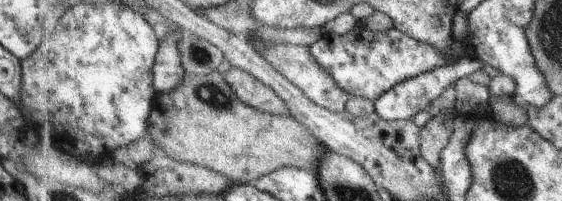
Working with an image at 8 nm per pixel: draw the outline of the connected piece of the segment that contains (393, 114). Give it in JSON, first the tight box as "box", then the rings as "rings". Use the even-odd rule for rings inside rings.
{"box":[376,54,483,121],"rings":[[[471,54],[467,57],[463,57],[459,63],[453,66],[437,67],[433,71],[427,71],[427,73],[421,73],[419,77],[409,79],[405,83],[401,83],[392,90],[387,91],[383,97],[377,100],[376,112],[378,115],[385,119],[385,121],[409,121],[414,120],[425,109],[430,109],[431,103],[438,99],[449,87],[453,87],[457,83],[458,79],[471,75],[475,71],[483,69],[483,61],[477,56]]]}

